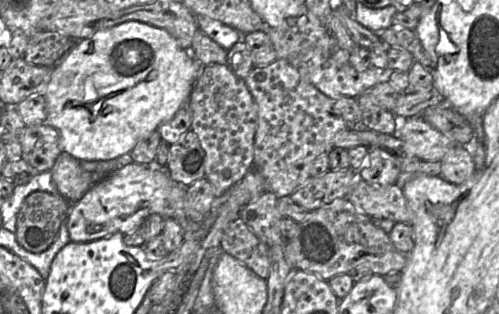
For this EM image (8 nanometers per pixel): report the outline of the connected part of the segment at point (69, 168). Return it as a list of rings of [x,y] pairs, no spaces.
[[[61,152],[50,172],[59,194],[71,204],[78,202],[94,184],[106,176],[84,170],[82,163],[67,152]]]

